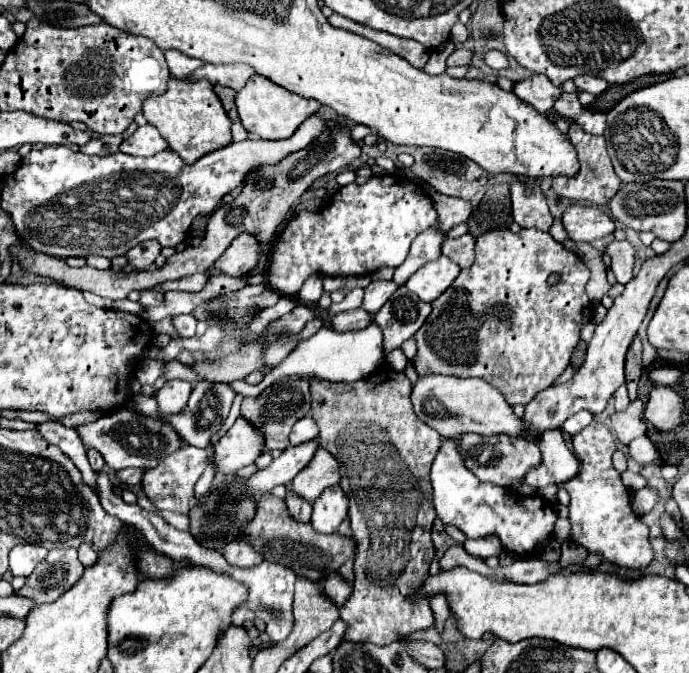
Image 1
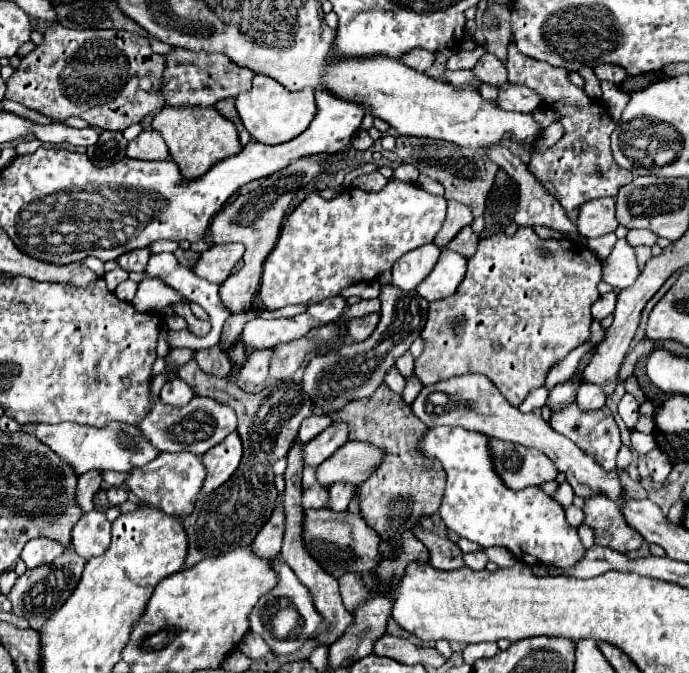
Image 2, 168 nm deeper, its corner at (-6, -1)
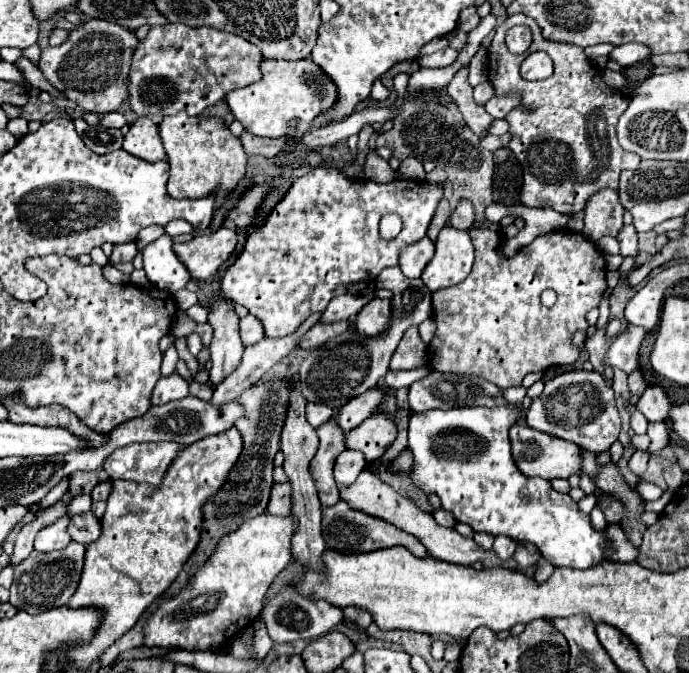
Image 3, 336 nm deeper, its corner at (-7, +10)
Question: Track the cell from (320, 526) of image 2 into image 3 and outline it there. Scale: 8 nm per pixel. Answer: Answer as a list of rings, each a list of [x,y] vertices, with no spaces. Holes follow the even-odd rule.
[[[340,500],[334,506],[326,506],[322,510],[322,530],[324,530],[326,546],[340,554],[360,554],[360,552],[374,552],[374,550],[390,548],[390,546],[404,546],[410,552],[414,552],[414,556],[420,556],[420,558],[428,556],[428,550],[420,544],[418,538],[414,538],[408,532],[398,530],[396,526],[392,526],[380,518],[374,518],[370,514],[350,508],[350,504],[346,504],[344,500]]]

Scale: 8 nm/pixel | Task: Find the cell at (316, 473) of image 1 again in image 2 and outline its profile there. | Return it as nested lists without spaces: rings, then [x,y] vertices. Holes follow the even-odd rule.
[[[347,441],[329,459],[325,459],[325,463],[317,467],[317,477],[325,485],[337,481],[361,485],[369,479],[369,475],[373,475],[383,459],[385,451],[381,447],[363,441]]]

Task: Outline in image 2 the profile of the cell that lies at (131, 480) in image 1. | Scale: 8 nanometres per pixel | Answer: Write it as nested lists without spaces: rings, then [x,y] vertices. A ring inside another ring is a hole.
[[[101,471],[101,481],[103,481],[105,485],[123,485],[123,483],[125,483],[125,473]]]

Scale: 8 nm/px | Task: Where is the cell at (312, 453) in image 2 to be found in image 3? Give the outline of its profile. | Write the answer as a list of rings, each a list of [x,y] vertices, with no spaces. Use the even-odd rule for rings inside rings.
[[[372,388],[370,392],[364,392],[362,396],[356,396],[348,404],[344,404],[336,412],[334,420],[336,420],[338,428],[342,428],[342,432],[348,432],[348,430],[360,426],[366,418],[370,418],[374,414],[374,410],[380,406],[380,402],[382,402],[382,392],[378,388]]]

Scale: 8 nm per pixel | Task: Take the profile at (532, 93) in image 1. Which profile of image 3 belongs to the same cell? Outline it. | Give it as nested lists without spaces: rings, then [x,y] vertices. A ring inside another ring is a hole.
[[[518,92],[510,94],[510,96],[492,96],[486,102],[486,112],[494,118],[504,118],[514,108],[518,108]]]

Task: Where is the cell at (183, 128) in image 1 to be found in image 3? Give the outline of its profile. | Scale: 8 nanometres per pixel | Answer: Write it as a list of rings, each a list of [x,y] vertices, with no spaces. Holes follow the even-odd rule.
[[[180,112],[178,116],[164,116],[158,124],[160,138],[170,162],[170,178],[168,178],[168,194],[174,198],[204,198],[216,188],[226,192],[234,190],[234,186],[244,178],[246,170],[246,152],[230,128],[222,118],[204,118],[204,116],[186,116]]]

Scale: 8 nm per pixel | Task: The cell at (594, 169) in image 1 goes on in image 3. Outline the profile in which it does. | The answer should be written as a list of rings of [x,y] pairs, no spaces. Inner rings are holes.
[[[514,14],[496,28],[492,46],[488,48],[488,60],[488,78],[494,84],[494,94],[522,94],[522,104],[512,110],[506,120],[514,136],[508,148],[516,154],[524,170],[520,194],[524,206],[554,208],[556,212],[572,216],[586,206],[586,200],[594,192],[602,188],[616,190],[622,170],[638,168],[640,156],[622,150],[616,138],[616,122],[628,108],[628,100],[604,84],[600,70],[588,62],[582,48],[548,42],[532,18]],[[518,24],[532,26],[532,44],[524,54],[512,54],[506,46],[506,32]],[[536,50],[548,52],[554,62],[554,74],[542,82],[528,82],[520,76],[520,64]]]

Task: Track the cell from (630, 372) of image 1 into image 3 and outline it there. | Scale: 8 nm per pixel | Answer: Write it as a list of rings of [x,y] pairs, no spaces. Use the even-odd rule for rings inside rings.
[[[634,370],[634,372],[628,376],[628,386],[630,386],[630,392],[636,392],[636,396],[640,396],[640,394],[646,390],[646,382],[644,382],[640,370]]]

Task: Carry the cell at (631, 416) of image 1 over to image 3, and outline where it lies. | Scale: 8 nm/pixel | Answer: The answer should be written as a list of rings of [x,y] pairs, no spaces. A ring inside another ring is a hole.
[[[650,386],[638,400],[638,410],[650,420],[650,422],[662,422],[664,416],[670,414],[670,402],[668,396],[662,392],[660,386]]]

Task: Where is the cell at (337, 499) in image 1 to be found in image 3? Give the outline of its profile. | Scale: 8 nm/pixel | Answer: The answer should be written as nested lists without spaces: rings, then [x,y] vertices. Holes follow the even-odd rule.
[[[344,450],[344,452],[336,458],[334,478],[336,478],[338,484],[352,484],[364,468],[366,468],[366,460],[364,460],[362,452]]]

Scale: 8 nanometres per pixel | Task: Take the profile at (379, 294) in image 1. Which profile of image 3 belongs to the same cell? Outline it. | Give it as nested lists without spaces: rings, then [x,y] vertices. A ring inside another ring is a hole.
[[[342,294],[336,296],[334,300],[330,300],[326,312],[322,312],[322,322],[340,322],[340,320],[350,320],[352,316],[356,316],[364,304],[368,304],[374,298],[374,294],[366,294],[366,296],[354,296],[354,294]]]

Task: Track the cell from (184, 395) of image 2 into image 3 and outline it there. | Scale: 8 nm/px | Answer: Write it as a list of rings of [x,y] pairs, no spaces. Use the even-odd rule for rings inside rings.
[[[170,374],[170,376],[162,376],[154,388],[152,394],[152,404],[166,404],[172,400],[182,400],[190,394],[190,384],[188,380],[184,380],[180,374]]]

